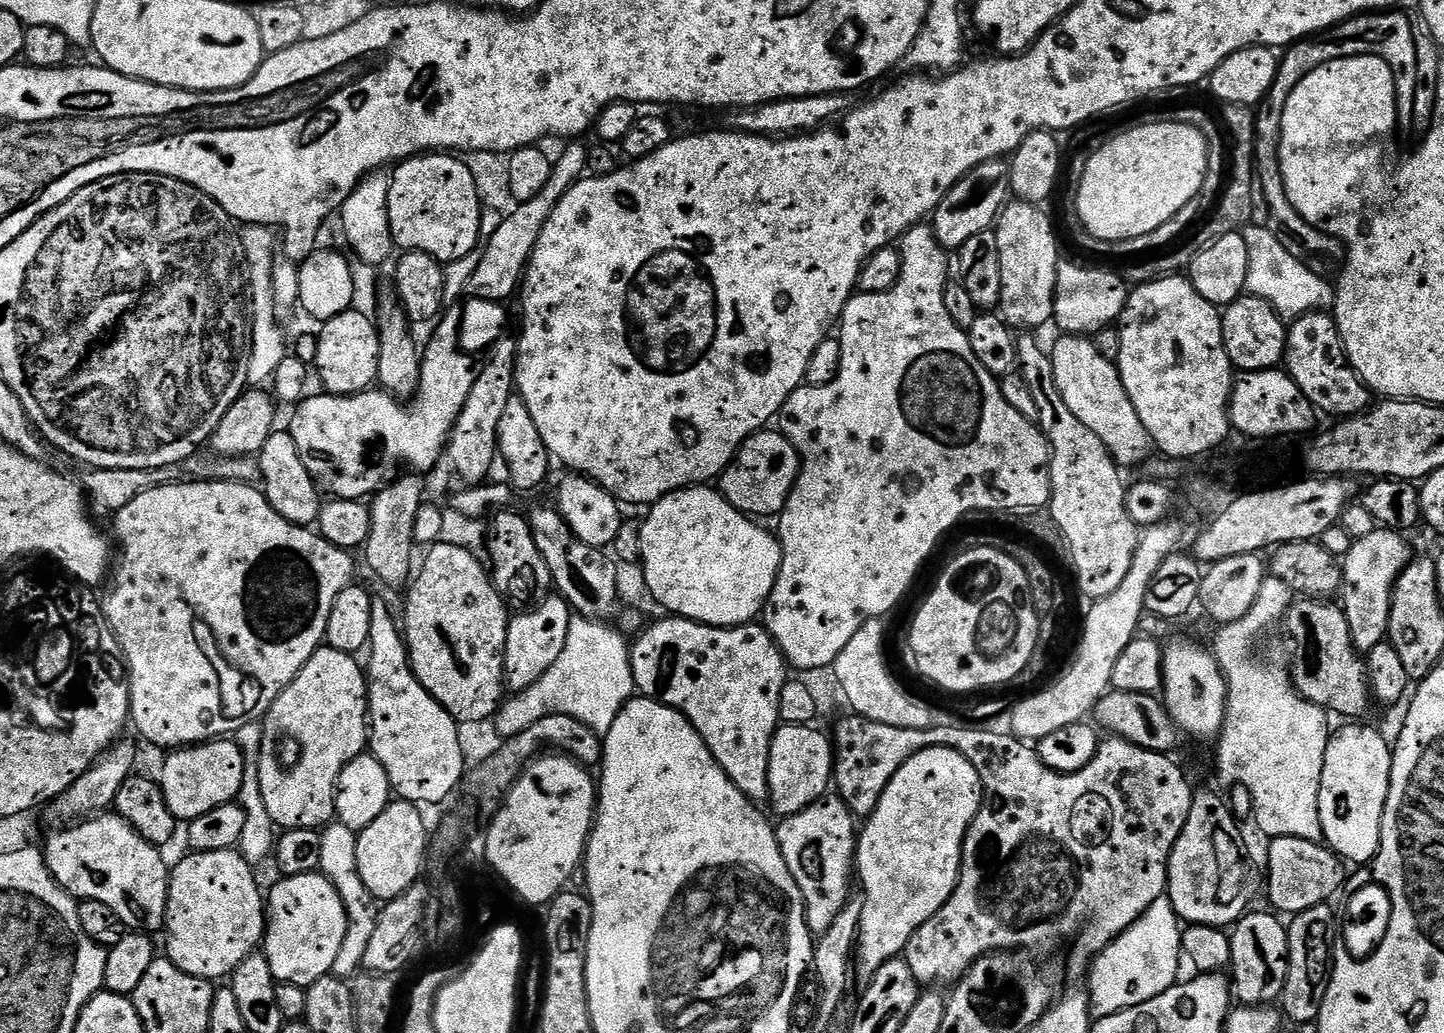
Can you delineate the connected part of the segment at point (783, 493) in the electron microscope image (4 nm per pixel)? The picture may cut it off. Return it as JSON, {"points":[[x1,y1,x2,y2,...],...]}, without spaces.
{"points":[[761,430,756,432,748,440,744,441,740,451,736,453,732,463,720,473,718,477,718,490,731,502,739,512,753,518,764,518,760,516,779,517,783,512,786,502,790,498,792,488,796,485,796,479,800,477,800,453,796,447,785,438,783,431,768,432,772,430]]}

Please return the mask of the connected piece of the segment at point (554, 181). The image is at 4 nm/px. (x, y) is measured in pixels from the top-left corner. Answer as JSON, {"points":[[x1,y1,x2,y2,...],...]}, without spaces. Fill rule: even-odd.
{"points":[[574,140,567,143,566,153,558,163,552,167,550,181,544,190,530,200,521,204,515,214,510,217,502,218,496,230,491,234,488,242,485,241,481,251,478,269,465,285,465,291,473,297,480,297,483,300,504,302,507,296,517,295,523,274,527,267,527,262,536,248,537,240,545,228,546,222,558,202,562,200,562,195,581,179,587,171,588,153,587,146,580,144,581,141]]}

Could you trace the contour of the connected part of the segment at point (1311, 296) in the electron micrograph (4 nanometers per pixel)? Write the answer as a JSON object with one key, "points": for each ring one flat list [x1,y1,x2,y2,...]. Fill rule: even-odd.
{"points":[[1249,226,1242,232,1248,251,1247,295,1267,300,1281,317,1295,318,1307,312,1328,310,1334,304,1334,288,1316,272,1307,268,1305,261,1286,250,1268,226]]}

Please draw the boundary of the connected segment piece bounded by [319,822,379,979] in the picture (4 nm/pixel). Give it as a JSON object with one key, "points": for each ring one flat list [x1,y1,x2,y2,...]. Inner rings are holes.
{"points":[[333,822,321,831,322,858,319,869,335,886,349,918,346,938,343,939,342,949,339,950,332,967,333,975,341,979,349,979,361,969,366,948,369,946,371,935,374,934,374,926,379,916,379,907,372,903,372,897,358,874,357,835,348,826,339,822]]}

